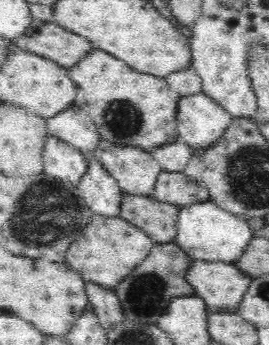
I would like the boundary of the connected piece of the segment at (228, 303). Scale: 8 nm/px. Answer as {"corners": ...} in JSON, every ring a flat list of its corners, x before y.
{"corners":[[192,260,185,280,193,287,195,295,206,302,211,314,234,313,253,278,239,269,235,262]]}

